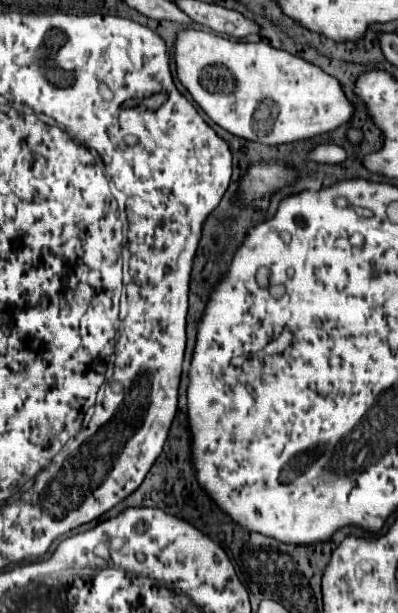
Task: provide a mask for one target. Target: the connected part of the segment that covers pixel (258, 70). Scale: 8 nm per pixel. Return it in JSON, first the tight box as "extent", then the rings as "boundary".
{"extent":[175,29,353,145],"boundary":[[[185,29],[175,41],[175,61],[179,81],[209,119],[249,141],[281,145],[309,139],[347,125],[353,115],[353,105],[335,77],[265,41],[233,41],[207,31]]]}

